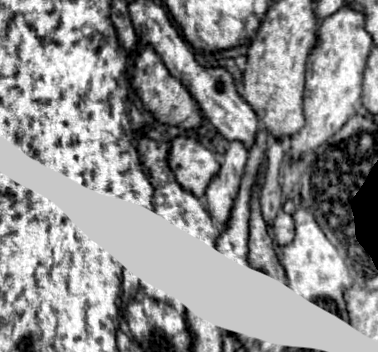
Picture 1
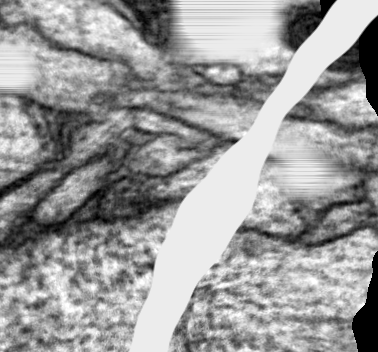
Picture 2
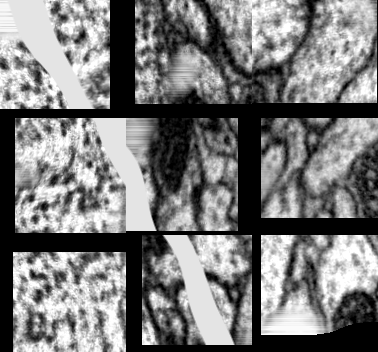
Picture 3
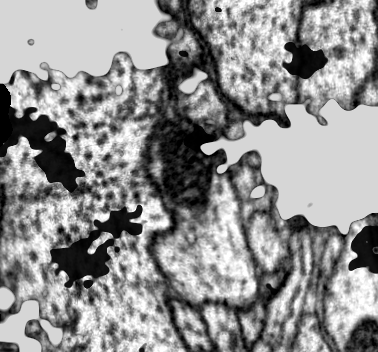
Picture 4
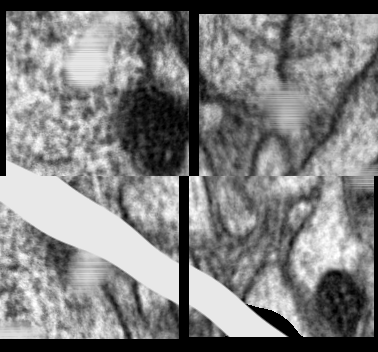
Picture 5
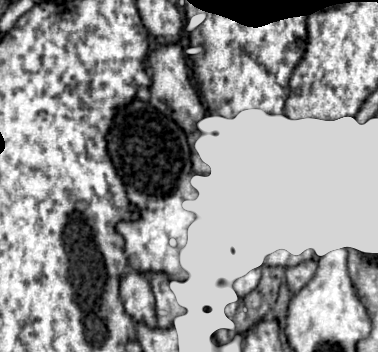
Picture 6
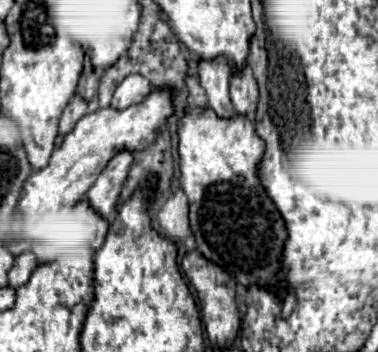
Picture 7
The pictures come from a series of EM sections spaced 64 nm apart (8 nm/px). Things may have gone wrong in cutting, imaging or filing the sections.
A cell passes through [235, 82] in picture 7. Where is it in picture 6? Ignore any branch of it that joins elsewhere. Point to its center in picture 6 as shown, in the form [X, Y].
[136, 292]

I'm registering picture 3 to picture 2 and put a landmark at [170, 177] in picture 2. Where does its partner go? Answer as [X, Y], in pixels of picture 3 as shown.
[187, 201]

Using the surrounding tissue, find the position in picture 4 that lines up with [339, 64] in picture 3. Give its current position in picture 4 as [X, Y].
[341, 92]

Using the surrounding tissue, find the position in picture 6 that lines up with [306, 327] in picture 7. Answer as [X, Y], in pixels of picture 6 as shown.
[74, 46]

